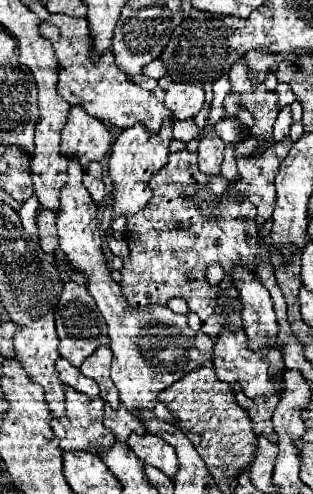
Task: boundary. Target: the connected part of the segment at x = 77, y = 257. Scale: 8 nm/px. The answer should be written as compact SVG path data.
M69 161L67 175L69 181L61 193L61 211L57 217L59 249L65 253L69 265L73 265L75 271L85 275L87 291L95 299L101 315L105 317L109 339L111 339L109 347L113 351L111 379L119 389L121 401L135 417L137 417L137 409L149 409L159 419L175 423L169 409L161 401L157 401L159 391L167 389L183 375L191 373L193 369L199 369L205 363L213 361L213 355L201 353L195 347L195 331L187 325L185 315L177 315L163 305L135 309L127 305L127 301L123 301L121 287L113 281L101 249L97 205L93 205L89 191L81 183L83 171L79 169L79 165L75 165L75 161Z

